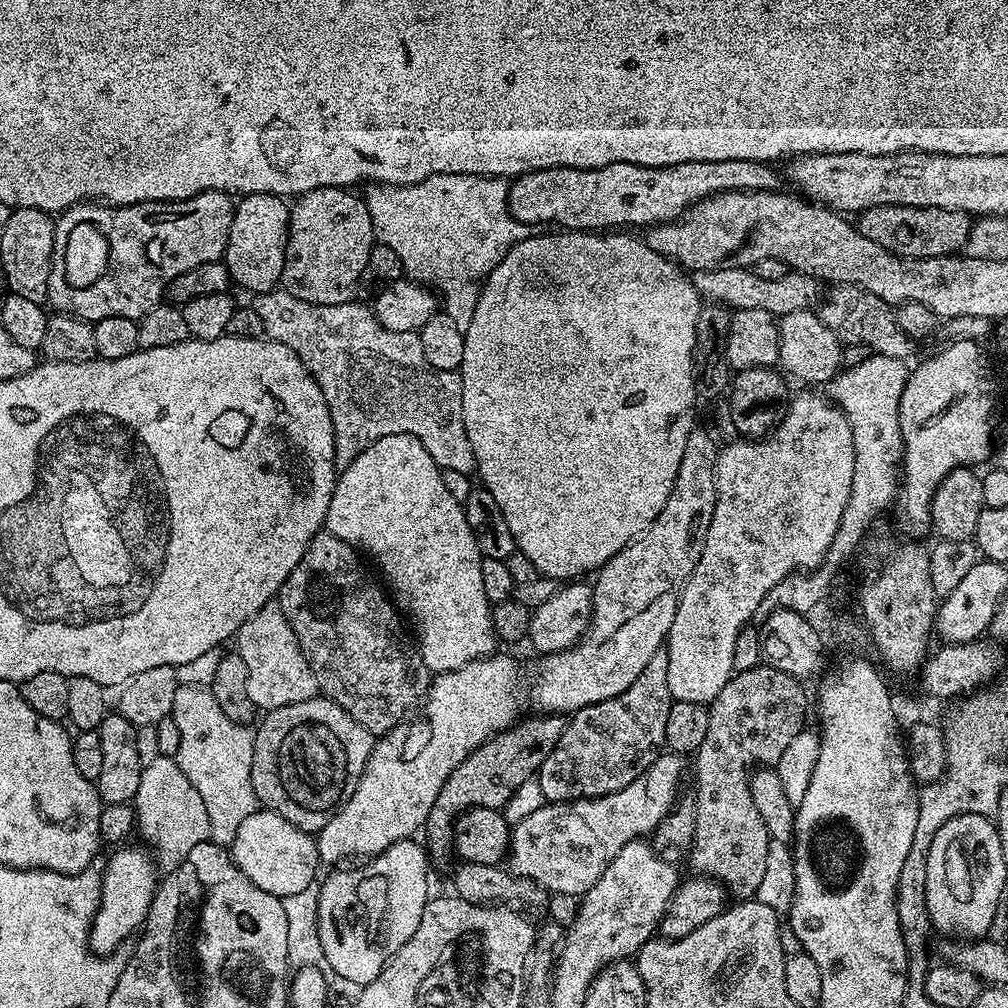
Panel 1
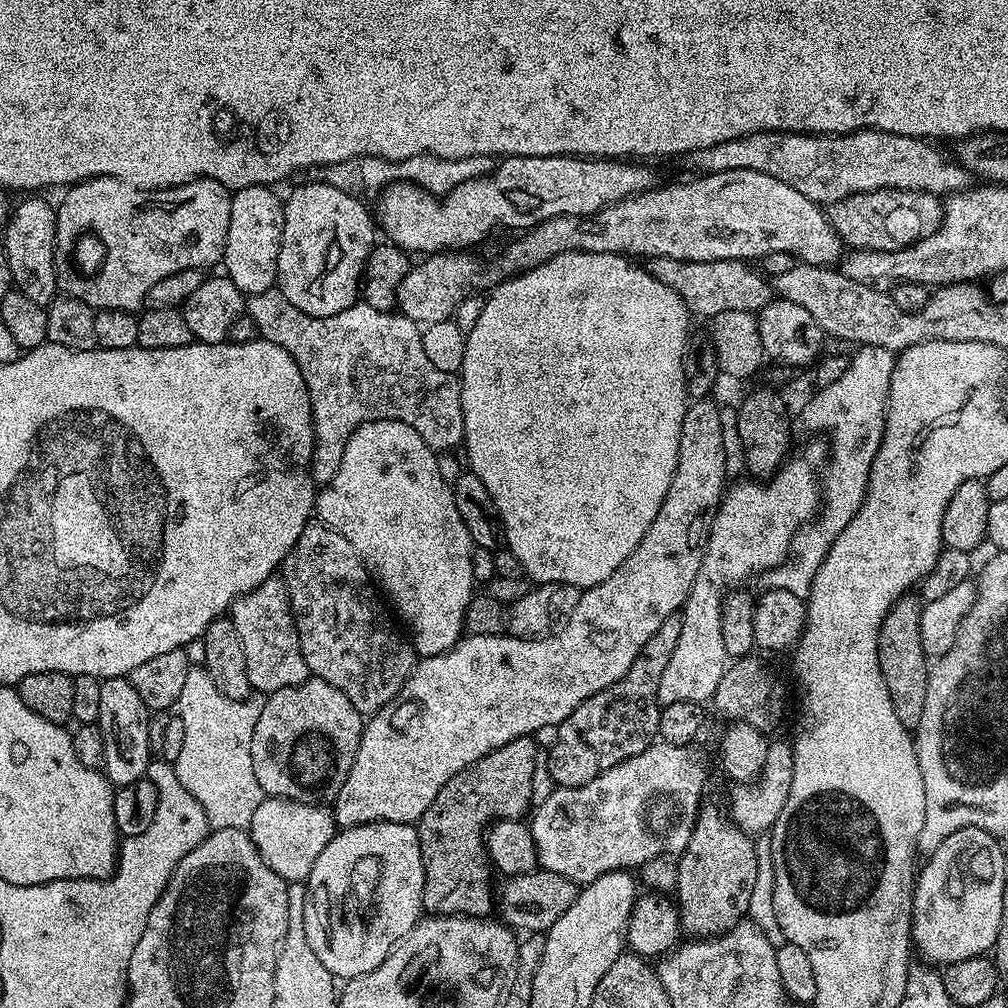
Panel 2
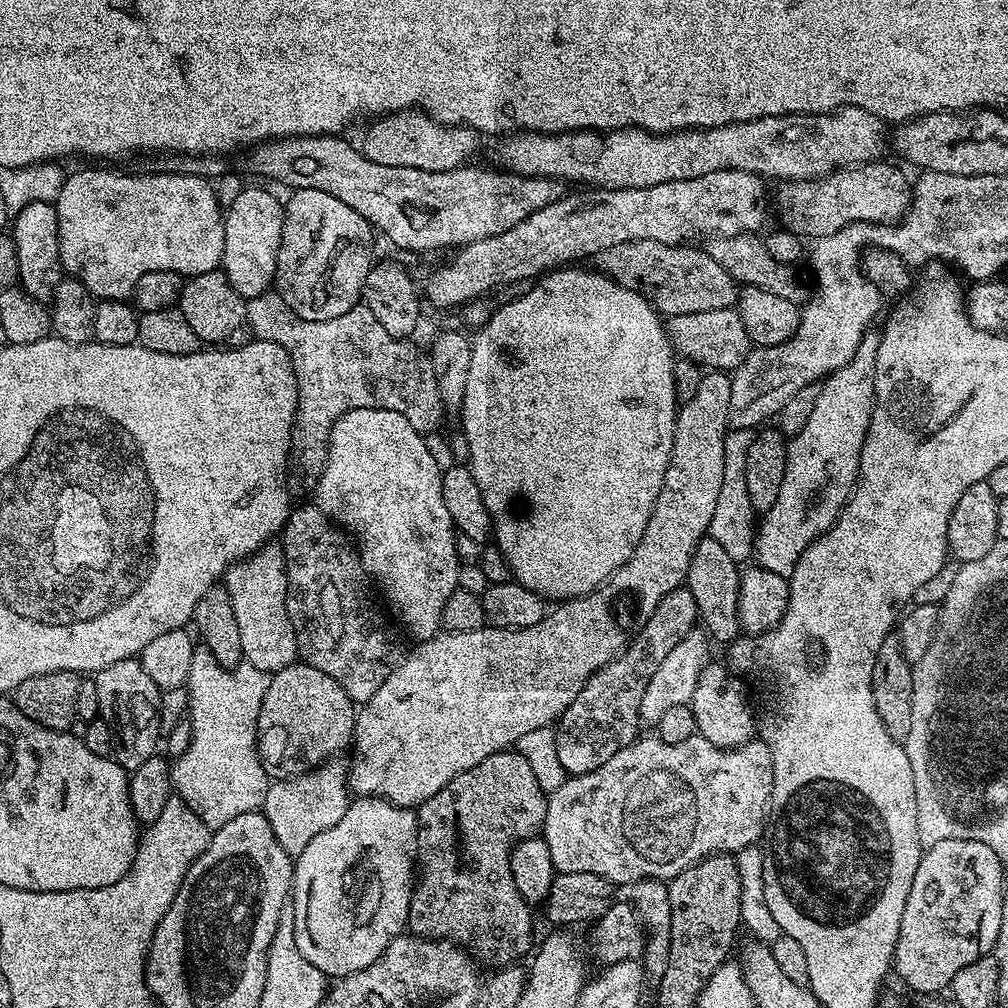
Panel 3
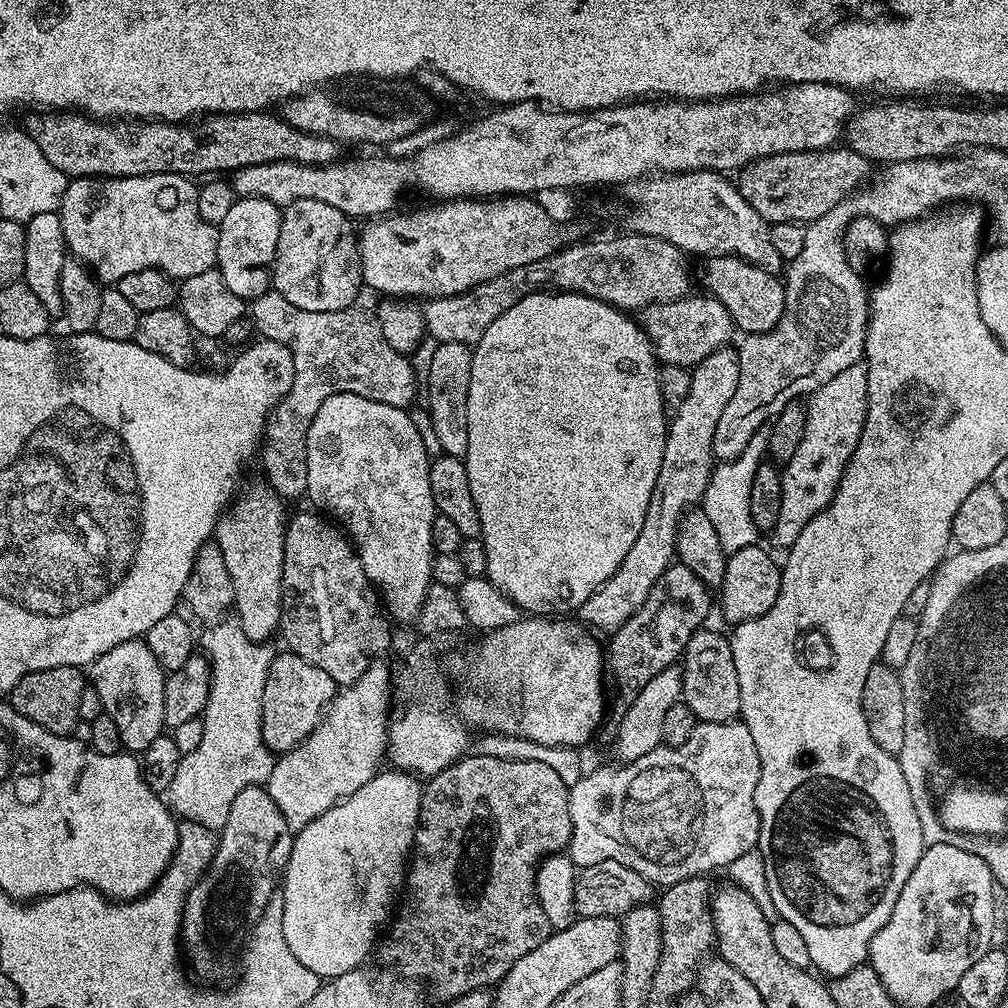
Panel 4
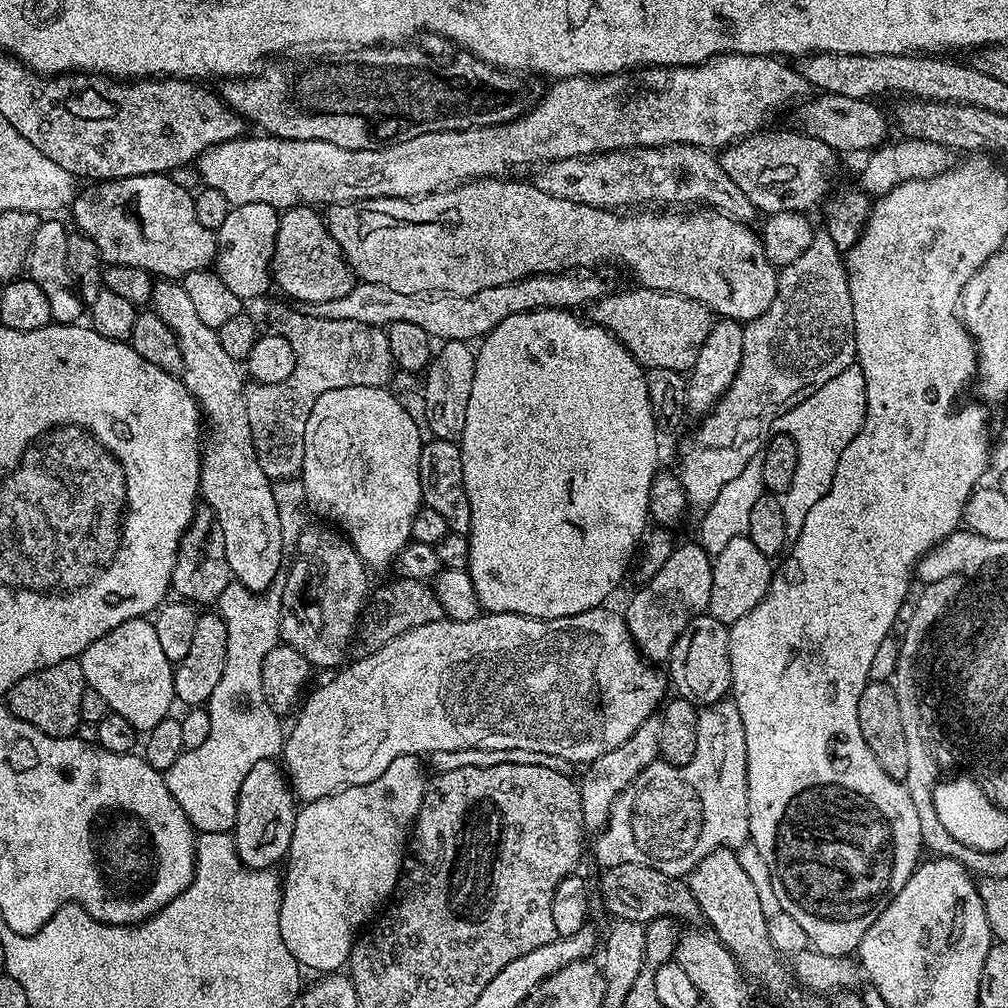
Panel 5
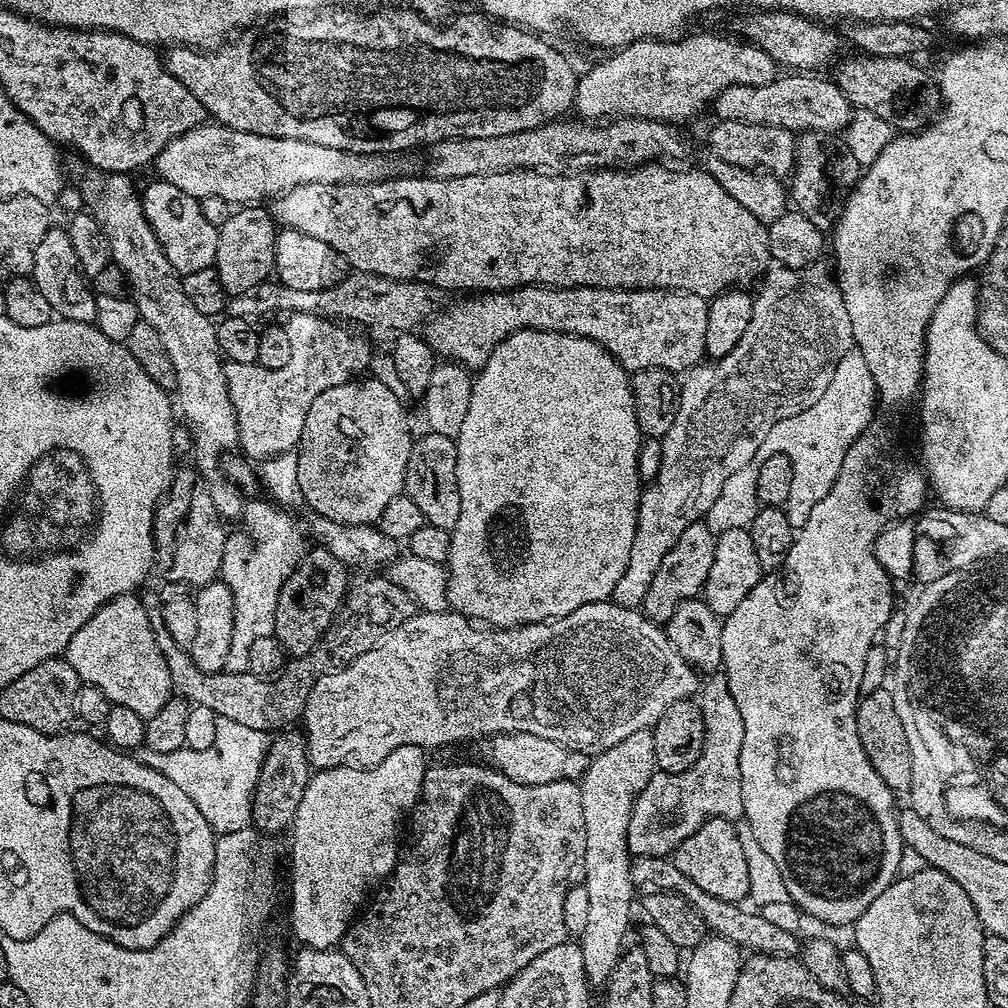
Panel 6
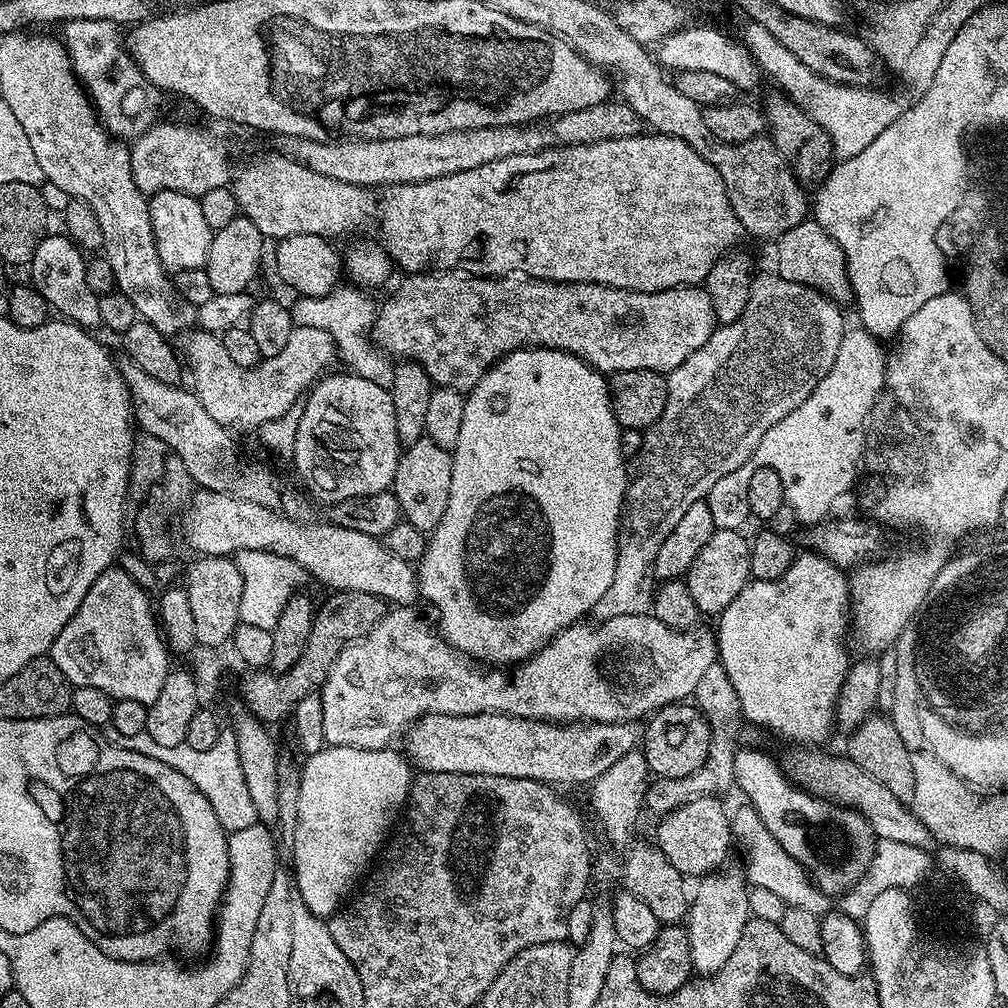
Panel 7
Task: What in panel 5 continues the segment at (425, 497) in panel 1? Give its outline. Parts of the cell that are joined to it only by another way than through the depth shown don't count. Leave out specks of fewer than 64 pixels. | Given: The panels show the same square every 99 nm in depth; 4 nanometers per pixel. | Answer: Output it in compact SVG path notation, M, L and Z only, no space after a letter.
M346 386L342 390L326 390L314 410L310 410L310 422L306 422L304 457L299 479L304 480L304 496L320 516L333 525L340 524L339 531L352 541L356 553L369 569L384 568L395 561L396 555L412 539L414 514L422 507L420 499L420 450L422 429L406 414L399 395L387 387Z

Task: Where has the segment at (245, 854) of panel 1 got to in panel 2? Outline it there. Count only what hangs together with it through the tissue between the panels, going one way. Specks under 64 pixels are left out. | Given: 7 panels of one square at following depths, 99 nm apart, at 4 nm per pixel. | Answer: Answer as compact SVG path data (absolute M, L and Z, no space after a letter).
M269 796L254 810L250 835L258 854L283 880L307 881L318 854L336 837L338 825L335 815L319 804L303 804L297 800L284 800L280 796Z

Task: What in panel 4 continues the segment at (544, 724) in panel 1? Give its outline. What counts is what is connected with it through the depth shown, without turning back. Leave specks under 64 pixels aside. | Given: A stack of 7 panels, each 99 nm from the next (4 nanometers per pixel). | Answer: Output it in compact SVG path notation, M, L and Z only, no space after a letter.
M475 754L465 755L446 770L431 777L423 785L420 793L420 813L416 823L416 839L412 841L412 855L406 873L406 887L403 889L398 911L391 921L392 929L389 930L388 937L385 940L383 937L378 944L381 958L386 963L393 964L401 972L397 972L401 977L417 976L418 979L425 980L429 990L432 991L433 998L441 1000L441 1002L453 1000L462 994L488 990L499 984L500 979L510 970L510 966L514 966L514 962L518 962L518 958L530 954L530 950L534 950L534 946L541 944L550 934L548 919L538 902L536 893L536 866L545 856L563 853L568 847L572 837L568 789L569 787L558 778L558 774L543 762L510 761L509 758L484 757Z

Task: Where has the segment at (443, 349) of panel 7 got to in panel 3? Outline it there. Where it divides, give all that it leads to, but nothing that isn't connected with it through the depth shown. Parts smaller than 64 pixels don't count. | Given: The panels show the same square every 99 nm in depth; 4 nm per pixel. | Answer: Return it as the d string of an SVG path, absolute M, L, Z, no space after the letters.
M735 307L722 310L702 310L702 314L678 314L669 316L666 320L668 337L672 340L672 350L677 357L687 358L708 370L719 370L731 373L743 360L748 357L750 345L746 326L742 326L742 318Z

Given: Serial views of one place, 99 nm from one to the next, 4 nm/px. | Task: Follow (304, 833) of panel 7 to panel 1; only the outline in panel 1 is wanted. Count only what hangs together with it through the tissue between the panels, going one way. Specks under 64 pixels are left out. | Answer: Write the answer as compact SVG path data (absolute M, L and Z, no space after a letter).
M415 839L399 840L394 842L394 846L390 846L386 850L382 850L377 856L365 859L361 868L348 868L352 866L340 866L325 878L324 884L319 885L320 893L318 894L318 936L322 938L322 950L326 954L326 965L329 969L333 968L338 975L344 980L349 980L355 986L363 986L369 984L374 978L378 978L380 971L388 965L390 958L394 954L398 954L398 950L402 950L402 946L406 946L406 942L410 942L410 938L414 934L414 930L418 930L418 922L422 922L422 910L426 910L430 899L430 891L428 892L428 864L430 865L430 856L426 851L423 843L415 844Z

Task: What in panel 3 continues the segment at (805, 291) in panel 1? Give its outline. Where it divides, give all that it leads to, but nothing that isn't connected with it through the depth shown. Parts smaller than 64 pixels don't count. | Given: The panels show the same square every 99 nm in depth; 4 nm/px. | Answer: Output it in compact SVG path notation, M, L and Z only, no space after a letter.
M653 240L618 242L594 257L599 271L614 282L642 294L661 317L678 314L702 314L702 310L733 307L738 300L738 284L711 254L700 246L667 244Z

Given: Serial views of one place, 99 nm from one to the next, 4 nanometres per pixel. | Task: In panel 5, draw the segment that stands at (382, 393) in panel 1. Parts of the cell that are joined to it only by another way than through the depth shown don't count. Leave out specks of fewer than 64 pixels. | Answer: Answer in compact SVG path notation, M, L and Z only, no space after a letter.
M285 305L274 307L268 316L274 324L273 331L290 343L295 364L288 375L280 379L277 384L256 384L249 387L246 392L248 425L254 438L254 450L258 454L258 466L262 466L264 473L273 482L288 482L299 477L304 457L306 422L310 422L310 410L314 410L314 402L318 402L318 398L322 398L326 390L342 390L346 386L382 388L391 385L392 372L394 373L388 333L383 327L353 320L318 318L316 315L306 314L303 309Z

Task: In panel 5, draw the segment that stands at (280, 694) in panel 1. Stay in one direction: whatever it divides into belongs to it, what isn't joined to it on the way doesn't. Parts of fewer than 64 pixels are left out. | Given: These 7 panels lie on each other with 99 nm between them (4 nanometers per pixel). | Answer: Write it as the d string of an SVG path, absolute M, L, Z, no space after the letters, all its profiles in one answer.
M160 278L152 285L151 311L162 318L170 330L178 338L178 346L182 350L182 377L186 390L200 406L203 419L206 421L206 439L202 444L200 457L200 496L203 503L218 518L218 526L222 526L222 538L226 538L226 562L232 572L235 583L246 586L250 591L263 594L277 583L276 574L281 573L280 562L286 545L282 538L282 522L278 518L278 506L272 489L273 481L258 466L258 454L254 450L254 438L248 425L248 397L246 395L245 373L241 365L226 350L222 350L222 342L218 342L216 329L206 326L206 322L198 319L190 298L186 298L183 283L172 278Z

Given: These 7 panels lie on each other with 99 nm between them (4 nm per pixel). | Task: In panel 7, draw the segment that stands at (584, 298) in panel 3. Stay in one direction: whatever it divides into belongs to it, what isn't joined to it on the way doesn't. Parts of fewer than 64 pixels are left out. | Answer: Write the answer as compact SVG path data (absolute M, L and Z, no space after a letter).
M519 348L517 352L511 352L509 356L504 356L496 363L493 368L488 369L480 381L473 386L472 391L467 393L464 401L464 413L462 414L462 431L458 434L458 442L452 452L452 477L450 478L450 502L446 502L446 514L442 514L442 522L438 522L438 526L427 537L424 546L424 557L418 562L418 579L420 581L421 597L436 607L436 612L440 615L440 624L438 623L438 631L444 637L454 651L460 652L463 656L469 656L471 660L475 660L484 666L515 666L523 664L525 660L529 660L540 649L545 648L553 638L562 630L566 630L572 624L579 624L585 619L584 616L595 609L598 598L602 598L602 594L606 594L606 589L610 586L610 582L614 582L614 566L618 558L618 530L620 529L620 513L624 510L624 495L628 492L628 482L630 472L624 469L626 463L625 454L622 452L622 442L620 423L616 420L616 415L612 409L612 394L610 391L609 381L606 379L605 373L596 371L582 358L578 358L569 352L563 352L557 348Z

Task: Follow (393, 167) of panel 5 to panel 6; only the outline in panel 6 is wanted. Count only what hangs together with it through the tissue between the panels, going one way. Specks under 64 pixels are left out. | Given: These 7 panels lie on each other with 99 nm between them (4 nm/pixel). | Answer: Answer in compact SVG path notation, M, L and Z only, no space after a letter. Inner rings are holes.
M700 32L697 36L681 35L670 40L635 40L623 48L613 51L601 64L596 64L588 73L576 81L574 108L584 118L619 118L621 116L641 116L643 120L663 120L677 122L688 120L704 103L715 101L716 96L726 86L762 86L769 84L778 75L778 65L761 50L759 44L739 42L735 44L724 36L712 32ZM205 122L186 130L181 136L175 136L154 161L155 175L161 180L178 186L195 200L202 201L217 195L236 206L248 206L253 202L264 202L275 198L282 192L289 192L299 184L326 182L327 184L373 184L387 180L393 175L388 165L389 157L375 152L347 152L334 150L330 146L318 146L318 142L302 142L298 138L270 138L262 134L246 134L242 130L230 130L225 124Z

